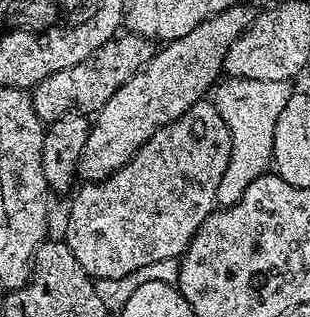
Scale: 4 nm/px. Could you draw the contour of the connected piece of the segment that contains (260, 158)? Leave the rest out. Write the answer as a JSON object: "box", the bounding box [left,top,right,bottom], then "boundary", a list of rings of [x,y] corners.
{"box":[212,78,292,208],"boundary":[[[223,78],[213,88],[212,102],[224,117],[224,125],[230,130],[230,170],[220,177],[220,189],[216,189],[216,204],[219,208],[231,207],[252,181],[262,179],[274,158],[274,134],[276,121],[292,94],[287,81],[252,81],[251,79]]]}

